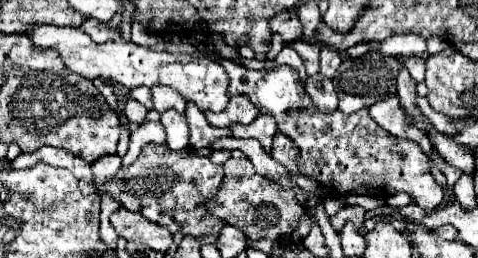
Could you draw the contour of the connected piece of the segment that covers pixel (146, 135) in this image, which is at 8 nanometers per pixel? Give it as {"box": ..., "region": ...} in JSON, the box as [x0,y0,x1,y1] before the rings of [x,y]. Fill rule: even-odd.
{"box":[122,122,164,166],"region":[[[144,122],[144,124],[140,124],[140,128],[136,132],[132,132],[130,148],[128,148],[126,156],[122,158],[122,164],[130,166],[130,162],[134,162],[138,158],[142,146],[148,142],[164,144],[164,130],[162,130],[160,122]]]}

